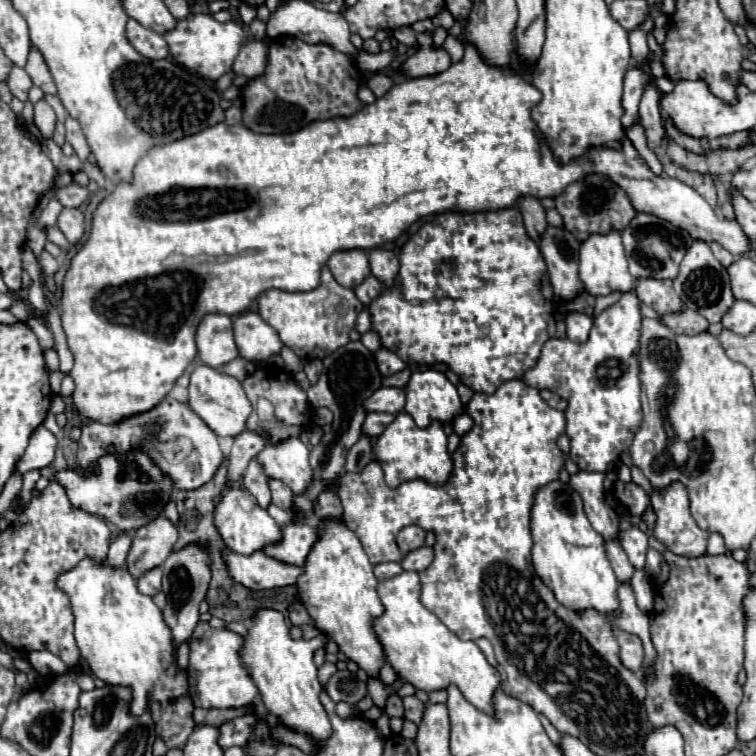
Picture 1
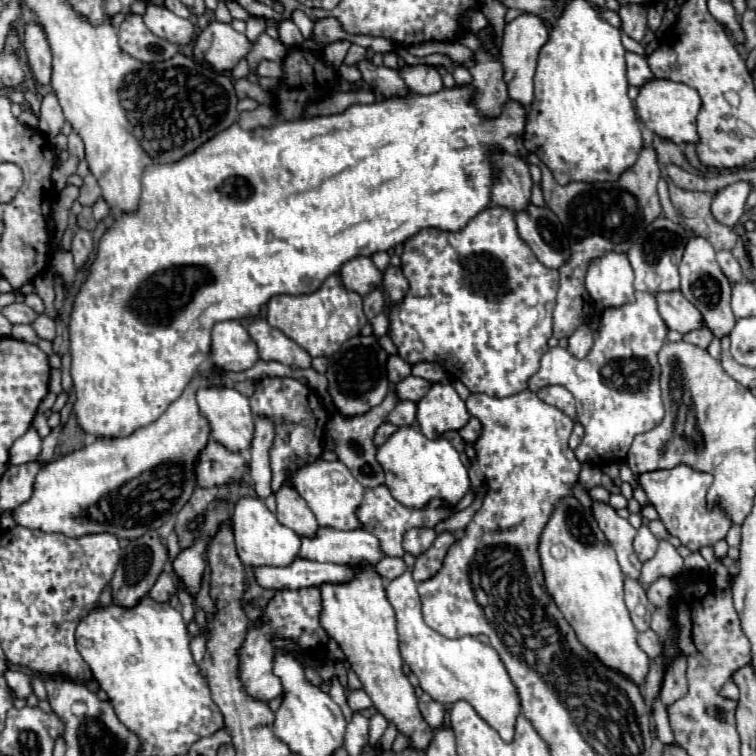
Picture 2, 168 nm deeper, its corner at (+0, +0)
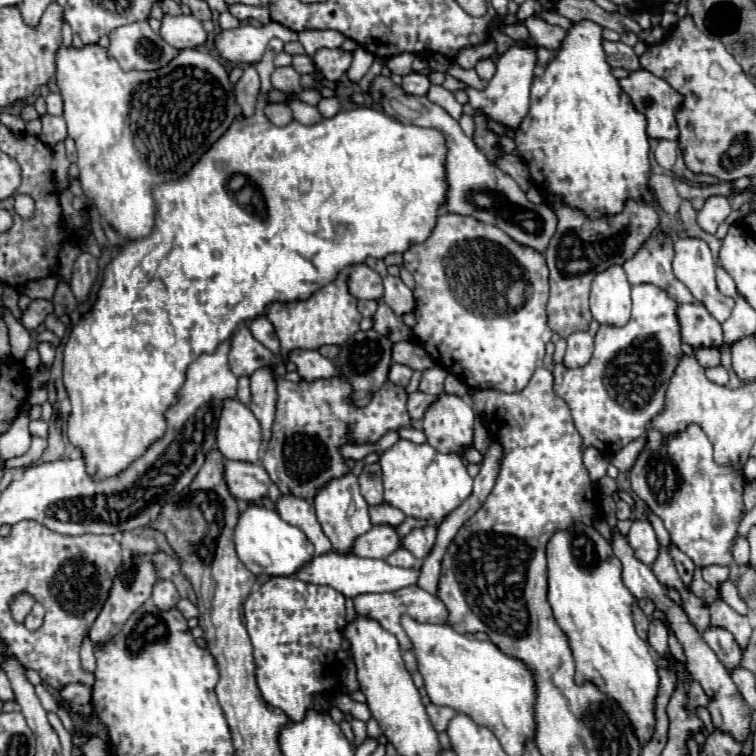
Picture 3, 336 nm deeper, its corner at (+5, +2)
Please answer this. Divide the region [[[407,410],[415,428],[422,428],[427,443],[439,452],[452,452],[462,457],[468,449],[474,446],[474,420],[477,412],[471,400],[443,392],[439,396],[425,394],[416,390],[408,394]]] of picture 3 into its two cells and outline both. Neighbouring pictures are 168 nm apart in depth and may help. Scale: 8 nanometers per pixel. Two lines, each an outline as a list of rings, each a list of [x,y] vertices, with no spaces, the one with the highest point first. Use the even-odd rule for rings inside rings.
[[[416,390],[414,393],[408,394],[408,400],[406,400],[407,410],[410,419],[414,423],[415,428],[420,428],[422,420],[434,401],[437,401],[438,396],[425,394],[423,391]]]
[[[443,392],[427,409],[421,428],[431,447],[462,457],[474,446],[476,419],[471,400]]]

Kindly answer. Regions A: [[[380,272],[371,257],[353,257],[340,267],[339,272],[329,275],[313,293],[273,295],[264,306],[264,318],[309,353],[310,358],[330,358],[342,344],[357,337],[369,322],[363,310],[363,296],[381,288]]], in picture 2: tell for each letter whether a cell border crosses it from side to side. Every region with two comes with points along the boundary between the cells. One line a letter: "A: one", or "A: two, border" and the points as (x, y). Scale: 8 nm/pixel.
A: two, border (339, 272), (341, 283), (347, 289), (357, 292), (362, 296)

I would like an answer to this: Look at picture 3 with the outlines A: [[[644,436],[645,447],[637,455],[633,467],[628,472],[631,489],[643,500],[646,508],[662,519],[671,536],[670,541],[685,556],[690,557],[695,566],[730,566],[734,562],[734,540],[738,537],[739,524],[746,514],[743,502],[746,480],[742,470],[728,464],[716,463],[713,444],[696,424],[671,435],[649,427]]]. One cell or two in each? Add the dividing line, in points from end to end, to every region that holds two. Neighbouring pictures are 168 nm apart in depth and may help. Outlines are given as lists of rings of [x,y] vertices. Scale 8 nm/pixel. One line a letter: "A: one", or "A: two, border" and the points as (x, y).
A: one

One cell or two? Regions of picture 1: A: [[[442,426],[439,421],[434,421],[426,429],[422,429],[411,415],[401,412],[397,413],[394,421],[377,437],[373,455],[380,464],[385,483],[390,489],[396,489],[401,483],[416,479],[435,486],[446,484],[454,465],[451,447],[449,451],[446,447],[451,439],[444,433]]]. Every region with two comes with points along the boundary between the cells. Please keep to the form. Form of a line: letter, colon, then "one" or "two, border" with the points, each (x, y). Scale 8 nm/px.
A: one

